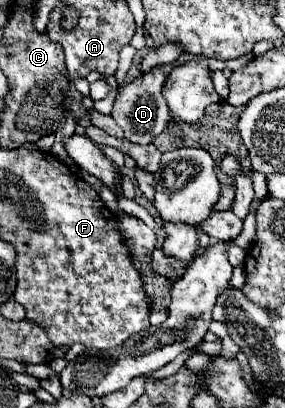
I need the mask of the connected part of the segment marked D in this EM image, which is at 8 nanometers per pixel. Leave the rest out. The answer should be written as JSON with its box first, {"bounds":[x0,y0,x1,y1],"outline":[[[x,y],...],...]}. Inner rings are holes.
{"bounds":[112,67,172,145],"outline":[[[154,67],[154,71],[148,71],[140,77],[136,77],[132,83],[128,83],[126,87],[122,87],[118,91],[118,97],[114,101],[114,109],[112,109],[112,117],[114,121],[124,129],[124,135],[128,141],[138,143],[138,145],[148,145],[152,143],[154,137],[158,137],[168,121],[172,119],[168,113],[168,107],[164,105],[162,99],[162,87],[166,83],[166,73],[162,67]]]}

